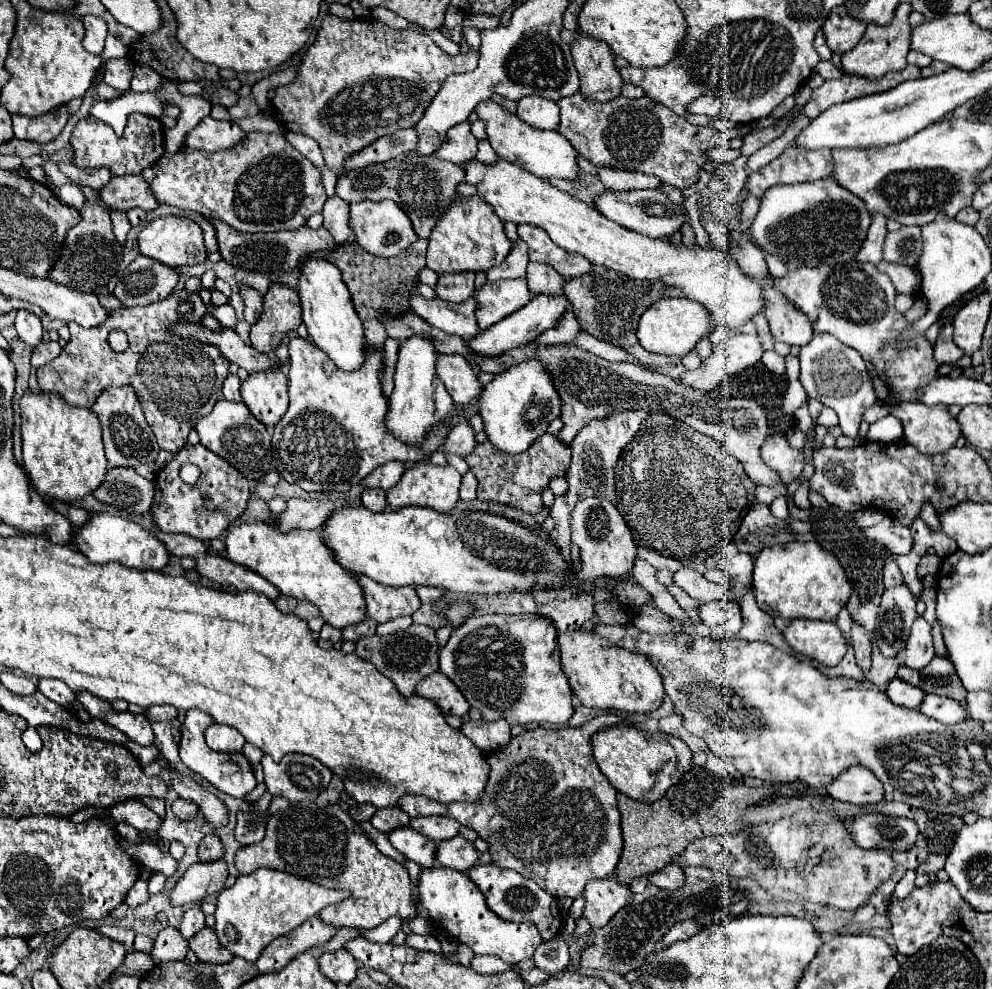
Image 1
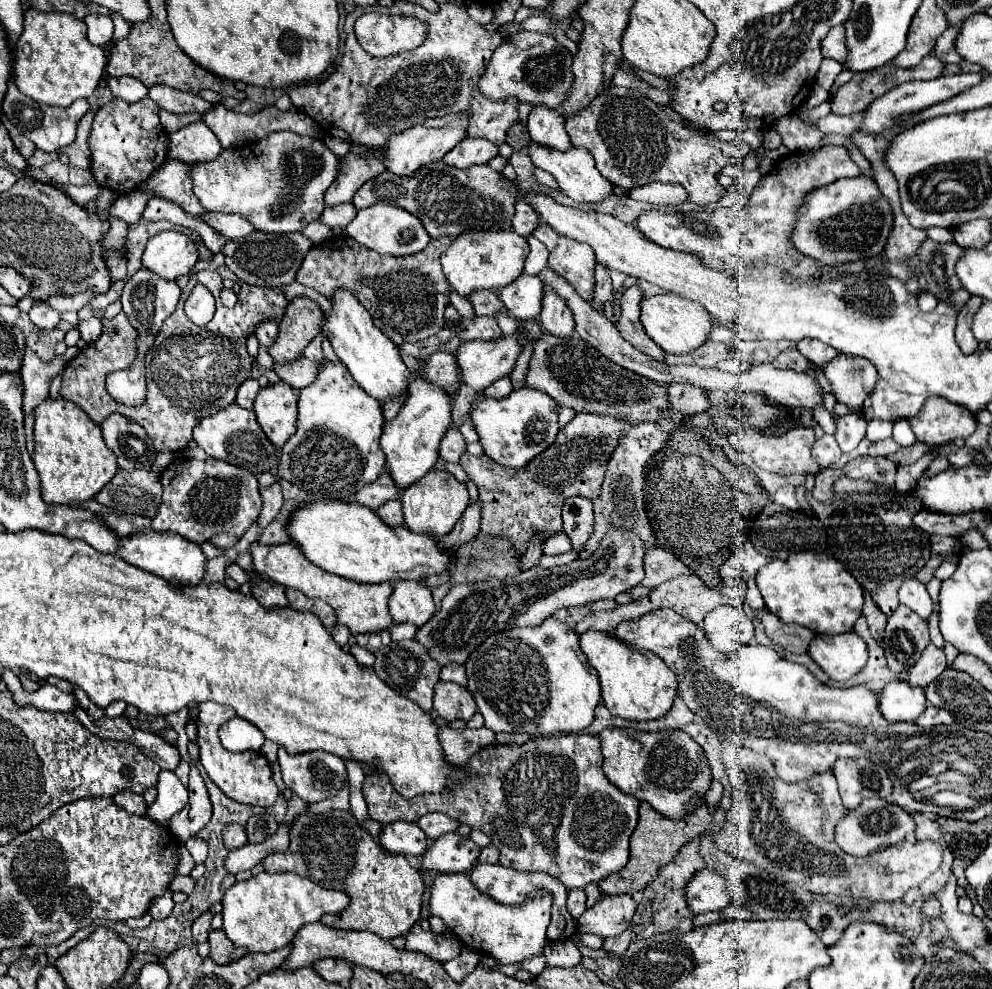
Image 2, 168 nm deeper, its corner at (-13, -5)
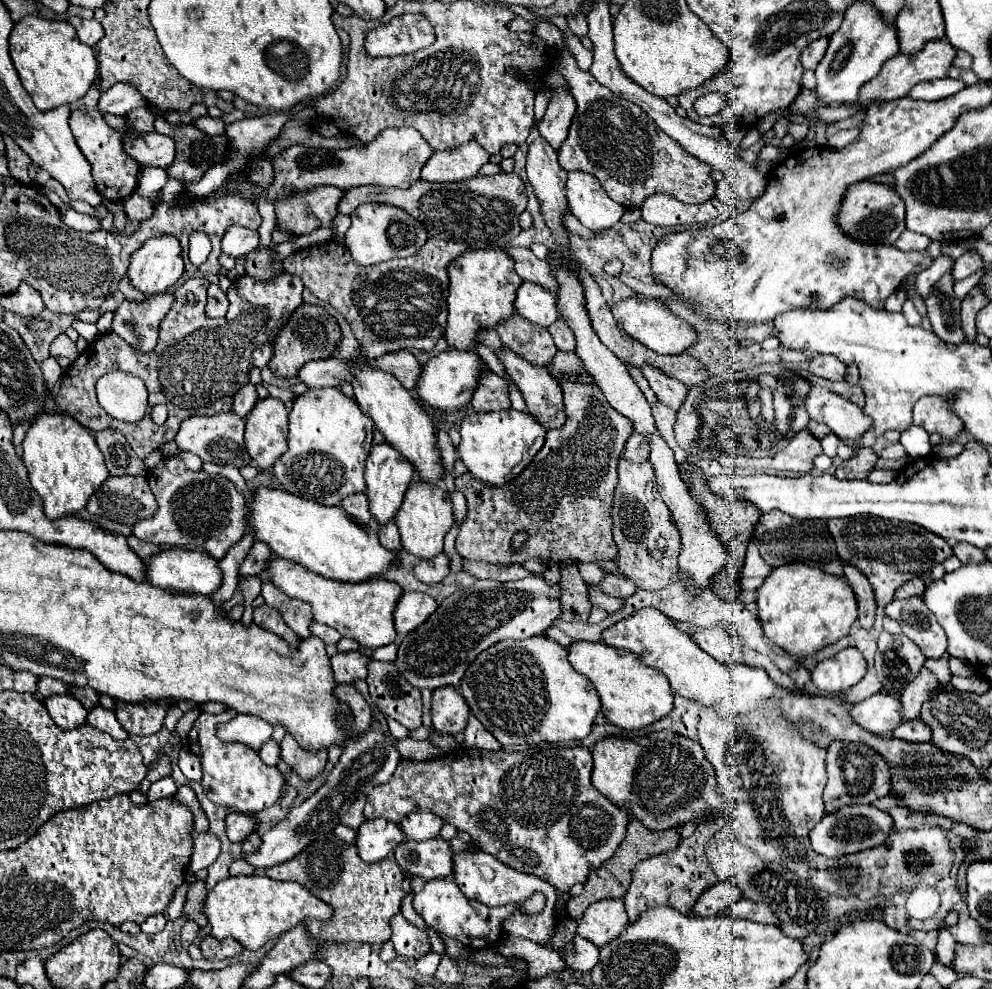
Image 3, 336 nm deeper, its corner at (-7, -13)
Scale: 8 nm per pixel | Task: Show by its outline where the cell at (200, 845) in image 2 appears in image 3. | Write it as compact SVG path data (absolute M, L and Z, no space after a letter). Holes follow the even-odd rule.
M210 831L194 833L194 855L188 865L192 873L210 867L218 855L220 855L220 839L214 833Z

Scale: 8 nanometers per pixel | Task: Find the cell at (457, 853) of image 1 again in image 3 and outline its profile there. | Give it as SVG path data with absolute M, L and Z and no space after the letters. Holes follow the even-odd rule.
M440 837L426 841L406 839L396 847L394 859L402 871L426 881L452 875L452 849L450 843Z

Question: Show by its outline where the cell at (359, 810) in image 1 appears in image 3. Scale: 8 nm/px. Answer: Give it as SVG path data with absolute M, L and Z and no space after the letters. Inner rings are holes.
M462 747L448 751L438 759L402 759L392 779L368 793L364 817L384 817L392 823L400 823L408 813L432 811L440 815L444 823L454 825L458 831L466 831L480 851L494 855L512 869L548 881L556 887L558 893L564 893L570 891L572 885L584 883L590 871L608 861L626 835L628 813L610 803L600 791L592 787L590 771L592 753L586 747L552 747L526 753L482 751Z

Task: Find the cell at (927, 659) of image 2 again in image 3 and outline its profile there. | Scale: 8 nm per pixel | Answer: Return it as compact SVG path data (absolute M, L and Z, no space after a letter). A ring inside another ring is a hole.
M926 667L920 669L916 679L908 683L908 687L902 693L902 721L914 721L920 717L922 703L930 697L930 693L938 687L938 679L932 671Z

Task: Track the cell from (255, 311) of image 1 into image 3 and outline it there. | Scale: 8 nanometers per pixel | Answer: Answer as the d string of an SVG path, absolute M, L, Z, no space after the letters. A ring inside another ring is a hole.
M264 343L262 347L258 347L258 349L254 351L254 365L256 365L258 369L264 369L264 367L270 363L270 359L272 359L272 345Z

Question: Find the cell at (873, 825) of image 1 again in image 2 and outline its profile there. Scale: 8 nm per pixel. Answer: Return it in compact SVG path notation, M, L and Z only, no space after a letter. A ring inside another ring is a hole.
M876 797L876 799L864 799L858 809L848 811L848 815L836 827L836 843L848 855L868 857L874 851L880 851L882 847L890 847L894 843L904 841L906 835L914 831L916 831L916 823L910 813L902 811L898 805L886 799Z

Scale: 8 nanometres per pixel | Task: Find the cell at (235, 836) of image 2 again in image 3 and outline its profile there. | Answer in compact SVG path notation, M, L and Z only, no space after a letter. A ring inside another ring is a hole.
M228 811L226 817L226 833L230 841L244 841L258 827L258 819L254 815L236 815L236 811Z

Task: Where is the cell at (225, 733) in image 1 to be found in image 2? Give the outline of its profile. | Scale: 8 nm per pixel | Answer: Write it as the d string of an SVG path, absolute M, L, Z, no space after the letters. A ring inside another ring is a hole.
M240 717L224 723L218 735L228 751L258 751L264 743L264 735L258 731L258 727Z

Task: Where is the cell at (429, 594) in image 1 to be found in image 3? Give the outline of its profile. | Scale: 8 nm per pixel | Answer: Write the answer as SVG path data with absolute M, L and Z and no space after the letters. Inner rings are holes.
M444 553L436 555L430 561L420 561L414 567L414 577L422 583L428 583L428 585L440 583L448 573L450 573L450 561Z

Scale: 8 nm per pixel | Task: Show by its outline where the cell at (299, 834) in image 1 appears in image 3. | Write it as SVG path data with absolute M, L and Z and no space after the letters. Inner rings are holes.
M332 833L318 837L294 859L266 869L266 875L280 881L296 881L332 907L332 919L304 921L306 931L314 939L330 943L386 943L390 939L390 919L400 913L400 903L410 893L410 875L404 875L404 871L400 871L394 859L382 859L380 863L364 863L358 857L354 845L340 841Z

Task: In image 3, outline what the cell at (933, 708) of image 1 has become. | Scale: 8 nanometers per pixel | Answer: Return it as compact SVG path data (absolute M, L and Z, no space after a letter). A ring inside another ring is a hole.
M920 719L918 721L908 721L908 723L902 723L898 725L894 731L892 731L892 737L894 739L902 739L902 741L910 741L910 743L924 743L924 741L930 741L930 727L924 725Z

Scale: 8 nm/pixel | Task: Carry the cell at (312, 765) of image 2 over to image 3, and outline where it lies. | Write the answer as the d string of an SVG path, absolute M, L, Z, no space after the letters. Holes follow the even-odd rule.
M290 735L282 739L280 747L282 747L282 761L286 761L302 779L312 779L324 771L328 759L326 749L304 751L304 747L300 747L296 739L292 739Z

